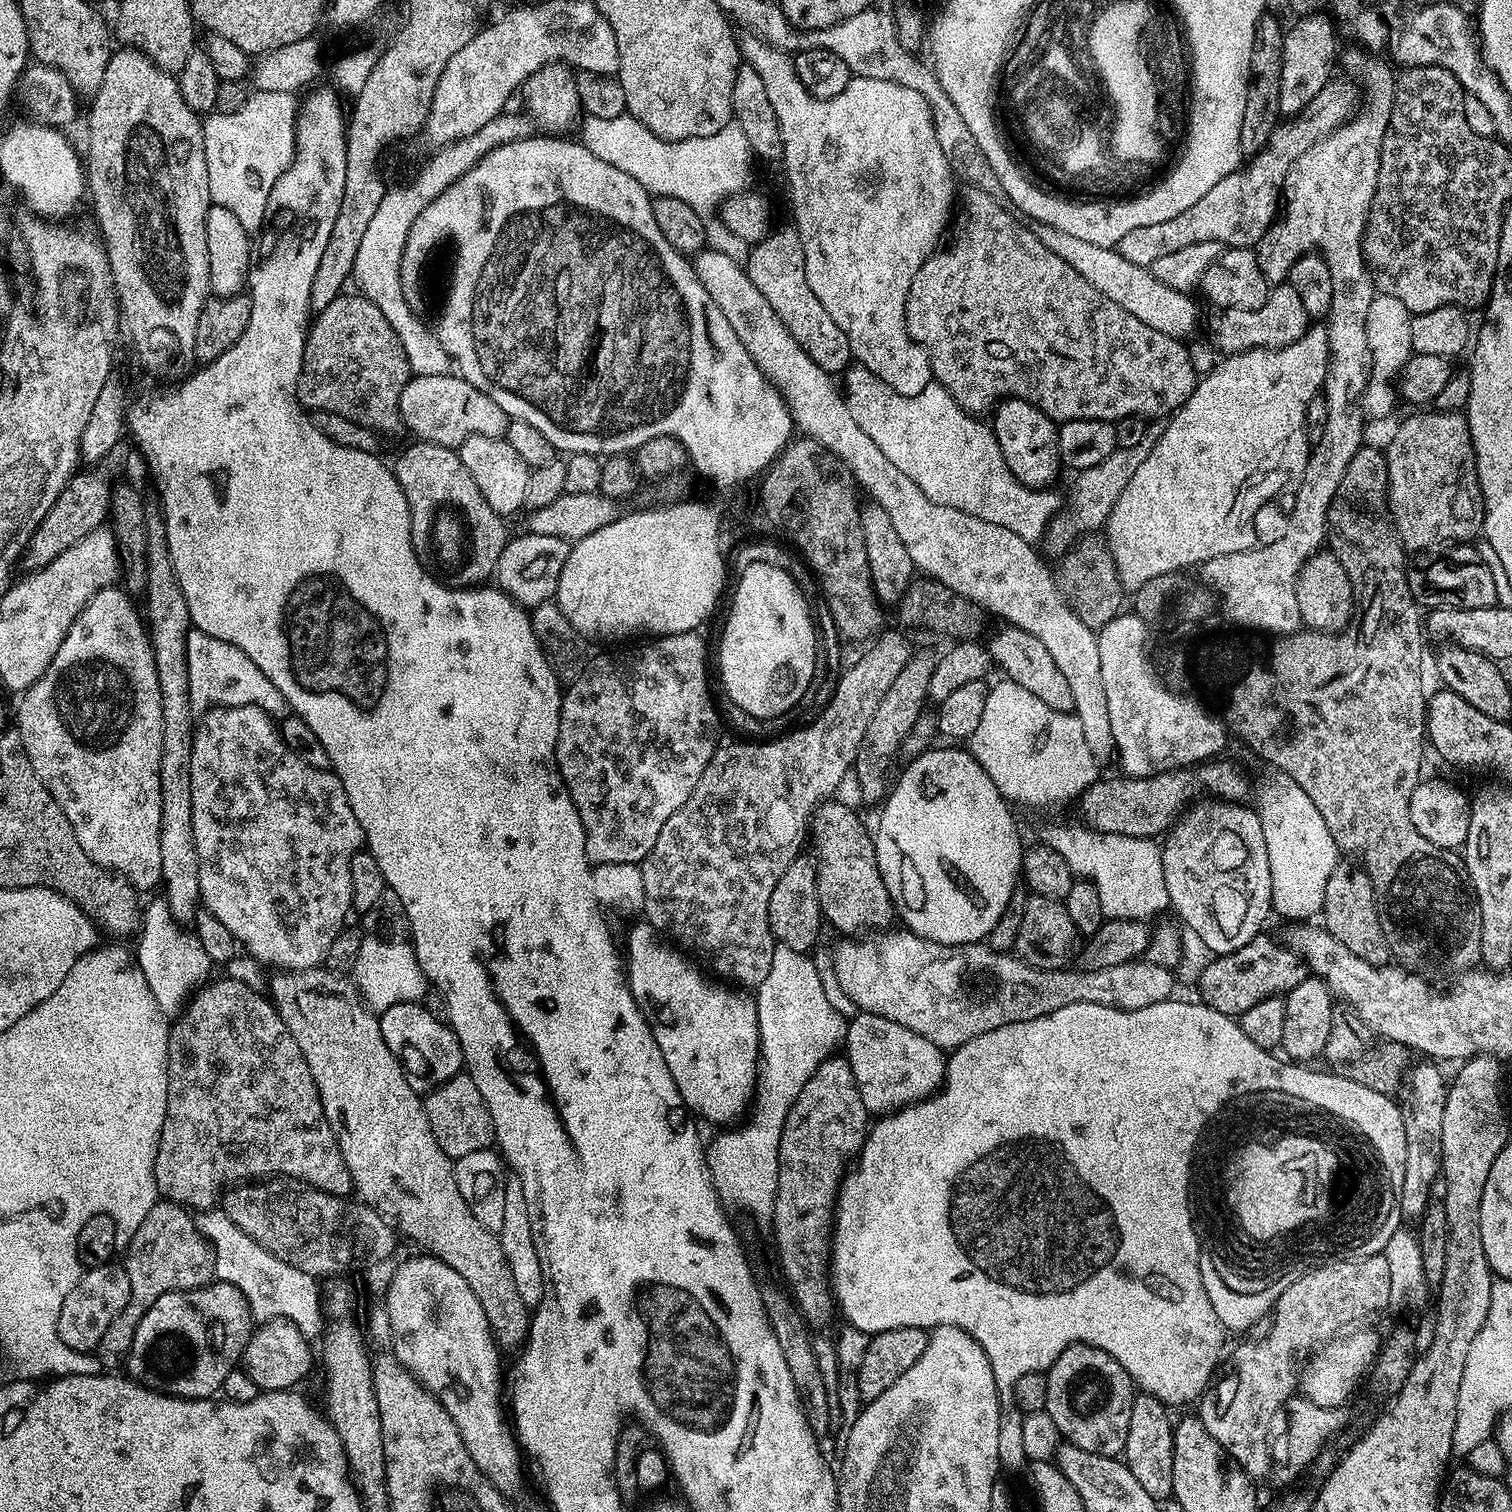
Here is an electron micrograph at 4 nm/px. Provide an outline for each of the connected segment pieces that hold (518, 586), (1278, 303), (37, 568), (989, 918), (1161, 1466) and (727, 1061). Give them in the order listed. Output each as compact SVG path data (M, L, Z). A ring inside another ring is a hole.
M523 535L517 540L516 537L509 539L504 545L502 554L496 563L494 580L500 591L512 597L525 609L531 610L539 604L549 603L555 597L558 578L562 574L562 566L568 557L570 544L562 538Z
M1286 282L1275 285L1269 291L1266 302L1258 306L1258 310L1225 308L1219 315L1220 321L1216 324L1214 344L1224 354L1245 352L1251 348L1282 348L1286 344L1298 342L1310 326L1306 306L1302 306L1302 298L1298 298L1298 290L1294 290L1294 286Z
M77 471L54 502L54 506L50 506L46 518L42 518L38 530L34 530L22 557L22 568L24 564L25 573L33 574L43 571L60 554L70 550L78 542L82 542L82 538L86 538L86 534L90 534L95 528L101 527L109 519L110 484L92 472L95 471Z
M948 746L952 748L932 748L921 756L916 756L904 768L900 781L891 785L890 791L883 801L884 813L880 816L880 829L875 829L876 857L878 858L878 870L886 882L886 890L892 894L892 902L895 911L904 919L903 927L916 936L927 940L933 940L939 944L974 944L983 941L992 933L998 918L1002 918L1003 911L1011 902L1011 898L1018 892L1018 881L1022 876L1022 847L1020 848L1020 836L1016 833L1016 820L1012 817L1013 809L1009 801L994 786L990 774L982 770L979 762L972 757L971 751L960 746Z
M1137 1395L1130 1416L1130 1434L1122 1453L1123 1463L1128 1465L1130 1474L1138 1478L1142 1490L1158 1502L1172 1496L1174 1486L1174 1446L1176 1433L1173 1417L1168 1417L1169 1409L1156 1396Z
M641 922L628 936L626 975L632 997L636 999L644 1019L652 1028L654 1038L662 1050L662 1058L666 1058L666 1066L670 1066L670 1074L682 1094L689 1113L695 1114L701 1121L704 1119L712 1124L724 1124L727 1120L734 1119L744 1107L745 1109L749 1107L758 1083L758 1065L762 1057L760 1023L755 999L735 987L725 986L723 983L711 984L695 968L697 967L695 963L687 964L683 960L685 957L671 943L663 944L659 939L663 940L655 926L647 922Z

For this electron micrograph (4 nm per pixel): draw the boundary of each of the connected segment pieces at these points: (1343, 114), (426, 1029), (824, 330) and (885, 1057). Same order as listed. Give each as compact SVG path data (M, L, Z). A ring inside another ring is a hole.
M1331 78L1300 115L1277 125L1270 134L1267 147L1249 161L1248 169L1245 167L1222 178L1218 186L1198 198L1194 206L1182 210L1182 214L1166 222L1130 230L1130 234L1123 236L1122 242L1116 244L1116 251L1122 254L1122 258L1134 262L1134 266L1151 268L1154 262L1158 262L1158 258L1198 242L1218 242L1224 248L1252 248L1259 244L1277 219L1278 205L1282 200L1290 166L1294 166L1294 161L1301 154L1306 154L1306 150L1310 150L1310 146L1314 146L1317 140L1324 140L1352 120L1357 115L1356 103L1359 100L1361 103L1362 88L1359 83L1356 85L1352 80Z
M420 1002L411 1004L395 1004L379 1013L382 1038L386 1038L386 1046L400 1059L400 1065L408 1075L410 1086L415 1092L427 1094L441 1088L447 1080L461 1075L465 1067L464 1052L456 1033L443 1019L440 1020Z
M795 227L769 231L760 243L751 245L746 257L746 271L750 282L754 282L762 298L770 302L774 314L778 314L778 318L790 330L794 342L798 342L798 346L802 346L809 358L822 366L822 370L840 374L853 363L854 357L846 334L842 334L838 322L826 314L822 302L814 298L810 282L806 282L806 258L800 233Z
M861 1011L860 1016L851 1017L846 1028L846 1055L854 1070L858 1090L864 1105L868 1107L869 1113L888 1114L893 1110L899 1110L909 1104L914 1104L928 1099L942 1085L947 1075L947 1059L943 1049L934 1046L922 1034L914 1034L906 1026L898 1022L890 1022L890 1018L876 1016L872 1012Z

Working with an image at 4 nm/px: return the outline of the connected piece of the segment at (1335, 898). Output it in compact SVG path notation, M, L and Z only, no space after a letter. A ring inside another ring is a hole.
M1344 862L1337 863L1335 870L1330 874L1329 881L1326 882L1323 900L1322 924L1330 935L1338 938L1342 946L1346 946L1366 962L1381 966L1389 963L1388 943L1382 934L1382 926L1377 914L1376 895L1373 894L1373 884L1367 872L1357 865L1354 867Z

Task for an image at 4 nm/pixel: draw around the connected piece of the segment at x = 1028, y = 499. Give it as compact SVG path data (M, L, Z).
M859 366L849 367L843 373L842 379L844 379L844 384L842 380L842 392L848 401L850 414L854 414L854 422L858 422L858 426L862 426L862 430L866 430L866 434L870 434L870 439L876 443L878 450L882 450L882 454L886 454L886 458L890 458L890 462L894 462L894 466L898 466L898 470L902 470L902 474L906 474L906 478L910 478L910 482L914 482L914 486L918 486L918 490L922 490L922 494L926 494L926 498L930 498L930 502L938 502L942 506L950 506L954 510L962 510L966 514L974 514L974 518L994 522L994 526L1006 526L1006 530L1014 530L1014 534L1018 534L1018 538L1022 538L1030 545L1035 545L1036 540L1042 539L1044 532L1046 536L1050 525L1055 521L1062 508L1059 494L1048 492L1052 490L1045 490L1044 488L1028 488L1022 482L1018 482L1018 478L1014 478L1014 474L1010 474L1010 466L1006 466L1006 458L1002 458L1002 450L998 446L996 435L992 433L991 427L985 421L984 424L980 421L983 419L977 418L962 406L958 406L958 402L944 387L933 382L926 386L926 390L922 390L922 394L903 396L895 392L890 386L886 386L886 382L878 379L869 368Z

